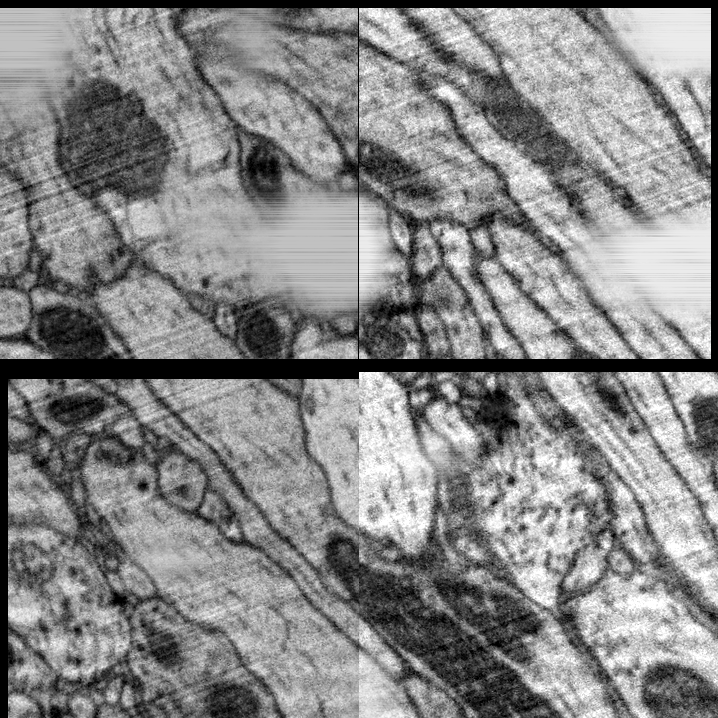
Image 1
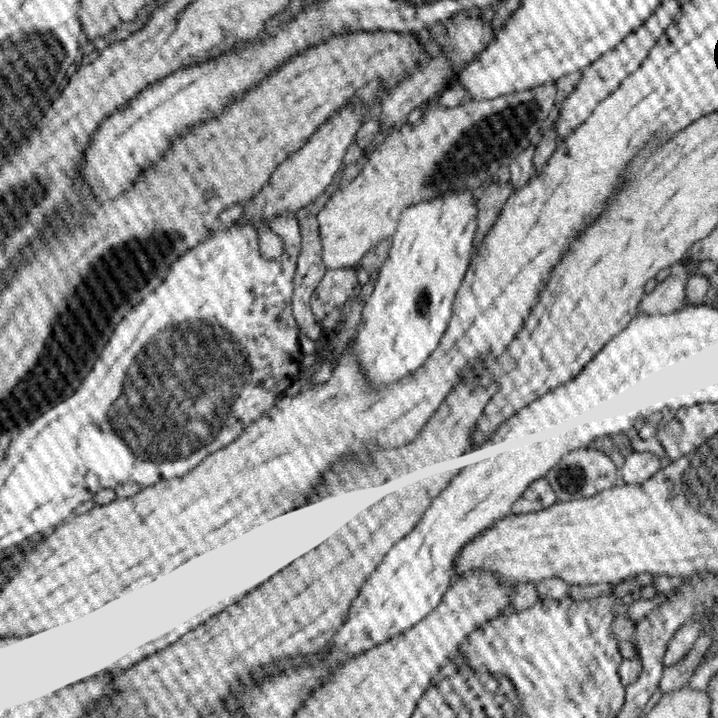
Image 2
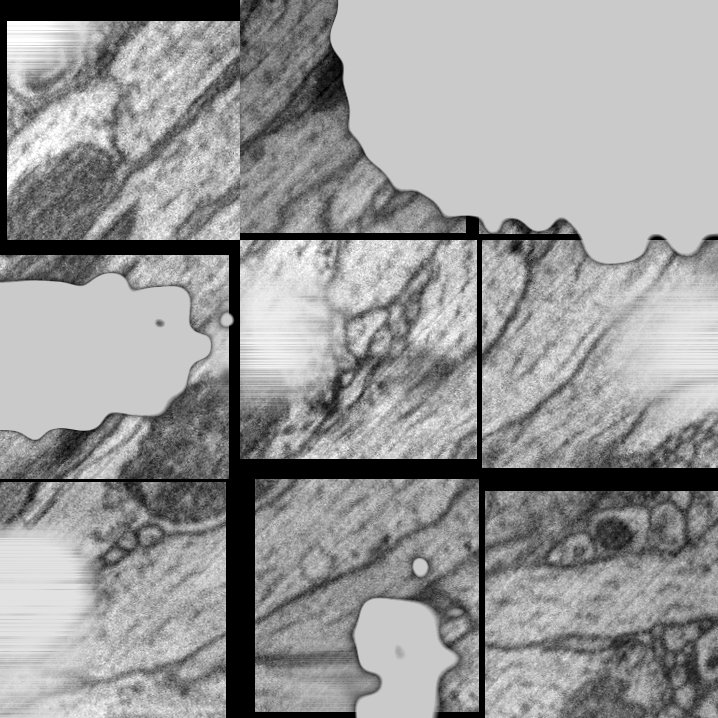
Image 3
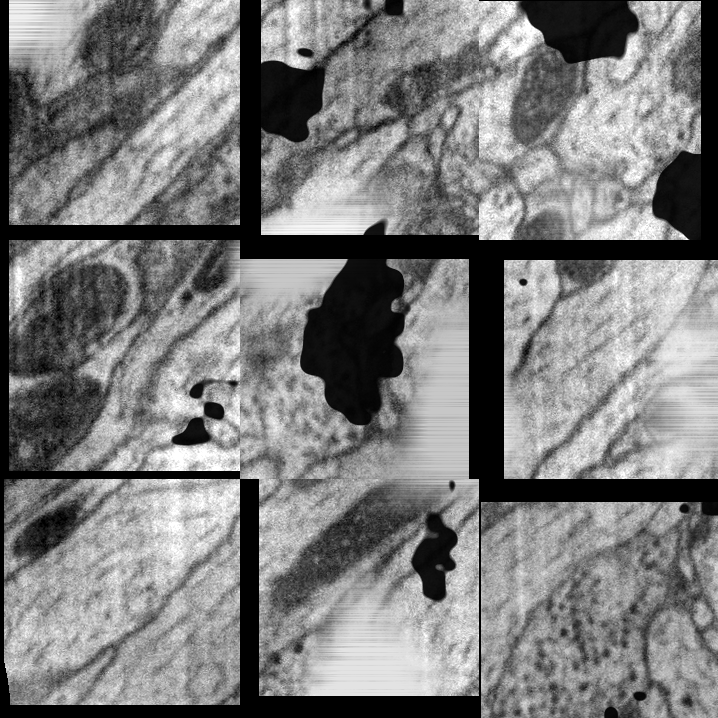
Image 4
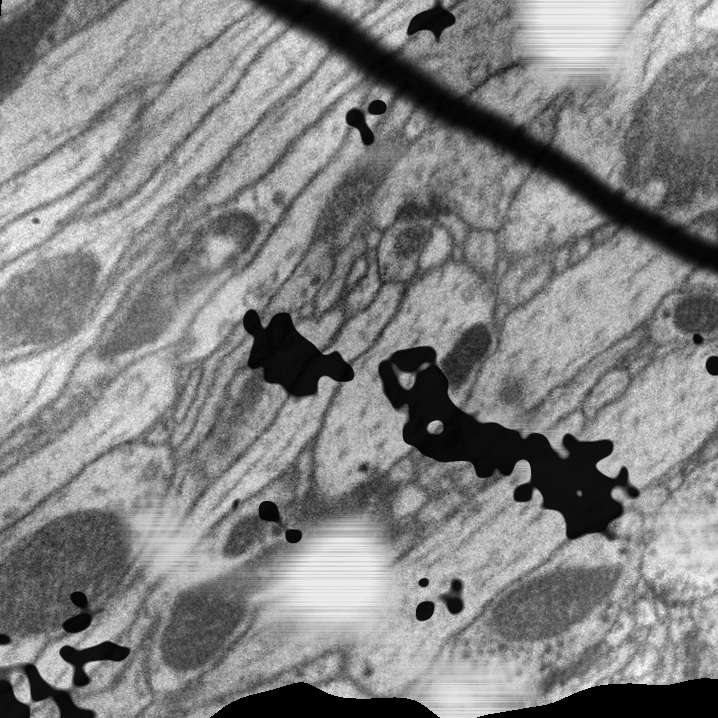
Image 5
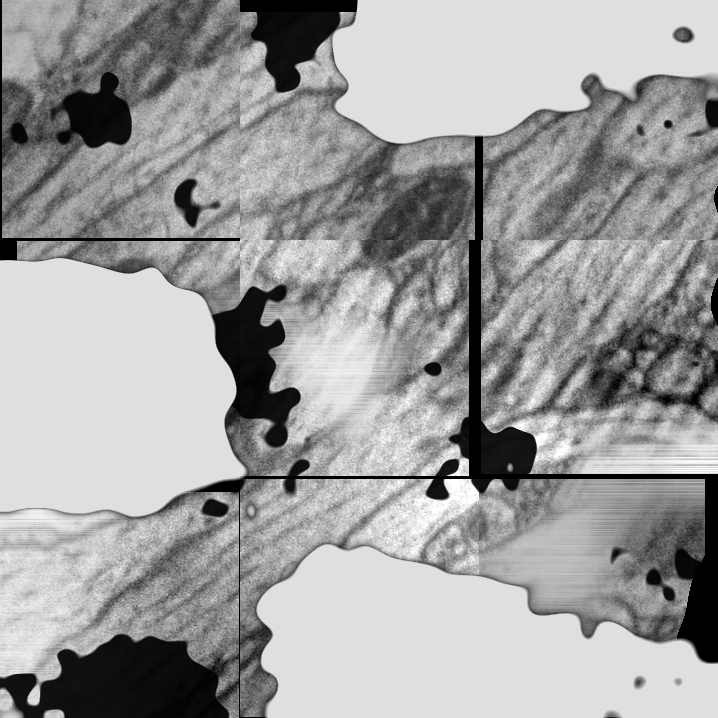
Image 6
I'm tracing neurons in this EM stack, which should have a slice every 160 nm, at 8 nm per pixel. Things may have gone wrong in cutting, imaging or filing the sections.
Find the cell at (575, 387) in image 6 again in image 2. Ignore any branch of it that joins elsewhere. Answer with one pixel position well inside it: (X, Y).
(669, 295)

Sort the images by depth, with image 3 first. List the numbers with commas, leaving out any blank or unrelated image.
3, 2, 6, 4, 1, 5

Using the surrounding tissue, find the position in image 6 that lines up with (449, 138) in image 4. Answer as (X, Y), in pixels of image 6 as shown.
(274, 249)

